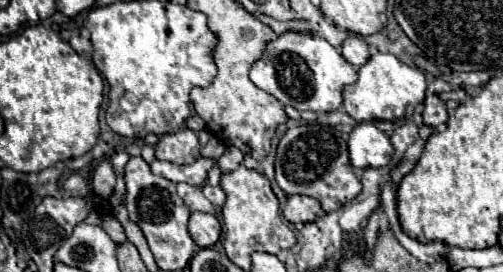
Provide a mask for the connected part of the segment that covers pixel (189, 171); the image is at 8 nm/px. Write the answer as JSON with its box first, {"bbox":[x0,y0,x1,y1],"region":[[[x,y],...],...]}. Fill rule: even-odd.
{"bbox":[152,156,218,186],"region":[[[200,156],[196,162],[186,164],[186,166],[178,166],[172,162],[162,162],[162,160],[154,160],[152,162],[152,172],[158,176],[164,176],[172,182],[186,182],[192,186],[204,186],[208,180],[208,172],[210,168],[218,166],[218,158],[206,158]]]}

